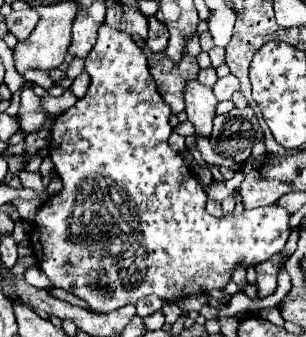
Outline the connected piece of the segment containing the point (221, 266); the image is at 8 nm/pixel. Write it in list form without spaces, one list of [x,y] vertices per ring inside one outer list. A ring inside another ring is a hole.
[[[102,24],[98,28],[98,40],[90,52],[90,56],[86,58],[86,72],[90,74],[90,88],[88,88],[86,96],[82,100],[78,100],[66,112],[56,116],[54,124],[52,124],[52,132],[50,132],[50,160],[54,162],[54,168],[56,168],[64,188],[62,188],[62,192],[58,192],[56,196],[50,196],[48,202],[42,204],[42,208],[38,210],[36,220],[34,220],[34,242],[32,242],[34,252],[82,252],[82,256],[70,256],[70,260],[66,260],[66,264],[62,264],[62,272],[58,272],[58,268],[50,268],[50,272],[46,272],[46,276],[50,278],[50,282],[56,288],[72,292],[74,296],[86,300],[92,310],[106,314],[106,312],[126,306],[128,302],[138,302],[140,298],[150,296],[150,294],[156,294],[162,300],[178,300],[188,294],[206,294],[214,288],[222,290],[230,282],[232,272],[238,262],[242,262],[244,266],[258,264],[262,260],[270,260],[270,256],[278,254],[286,246],[288,236],[290,236],[290,230],[288,230],[290,216],[278,204],[246,210],[240,216],[224,216],[224,218],[214,218],[206,212],[204,188],[192,176],[192,170],[190,170],[190,166],[186,166],[184,158],[178,152],[174,152],[168,144],[168,136],[172,134],[172,126],[168,124],[168,118],[170,118],[172,110],[162,100],[162,96],[154,84],[154,78],[148,72],[146,54],[136,46],[132,36],[128,36],[126,32],[124,34],[118,32],[116,28],[110,28],[108,24]],[[84,272],[86,272],[86,282],[80,282],[80,274],[84,274]]]

